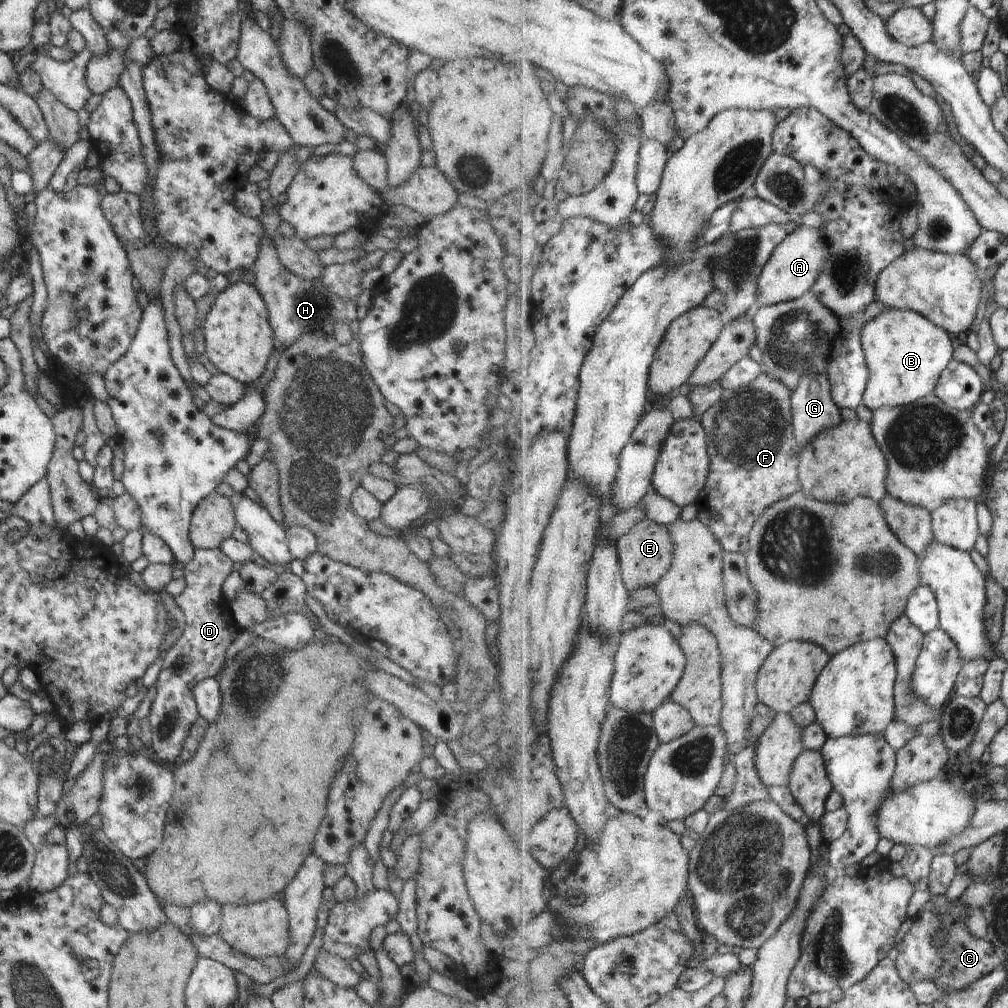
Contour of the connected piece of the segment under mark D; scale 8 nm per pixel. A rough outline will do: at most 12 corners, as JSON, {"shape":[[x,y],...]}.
{"shape":[[195,549],[180,639],[164,655],[147,717],[150,751],[172,765],[240,628],[222,584],[234,562]]}

